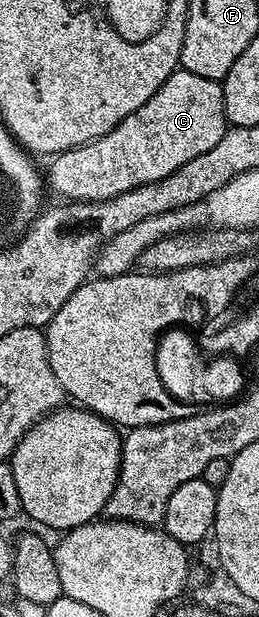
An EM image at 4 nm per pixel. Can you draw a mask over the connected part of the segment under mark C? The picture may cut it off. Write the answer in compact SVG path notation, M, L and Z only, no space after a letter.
M179 68L160 84L148 104L120 120L112 132L53 155L49 159L48 186L62 200L103 202L136 186L164 180L180 164L188 164L188 160L208 152L208 148L216 148L227 128L221 81Z

